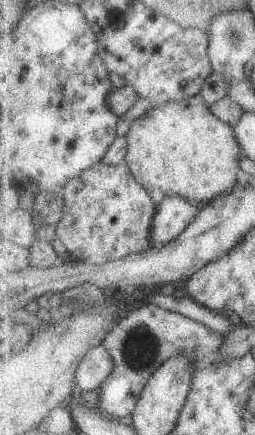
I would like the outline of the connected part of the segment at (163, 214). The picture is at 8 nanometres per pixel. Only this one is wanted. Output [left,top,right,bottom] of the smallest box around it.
[153,195,202,244]

